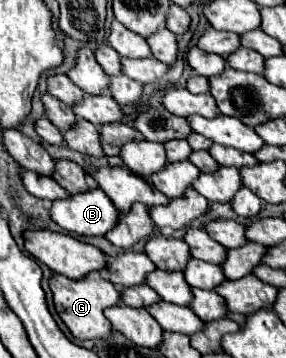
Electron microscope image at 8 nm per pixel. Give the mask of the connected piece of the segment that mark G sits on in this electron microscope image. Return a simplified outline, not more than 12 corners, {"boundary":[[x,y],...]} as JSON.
{"boundary":[[100,272],[50,278],[54,306],[76,340],[112,336],[104,308],[120,292]]}

